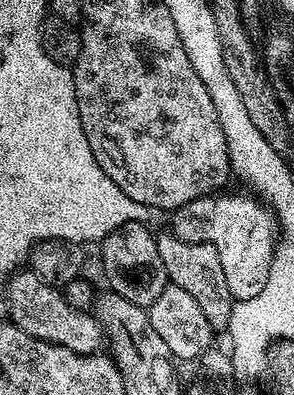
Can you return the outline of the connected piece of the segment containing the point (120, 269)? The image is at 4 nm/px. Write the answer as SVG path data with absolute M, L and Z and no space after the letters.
M142 222L120 226L101 240L100 248L102 248L102 268L106 271L107 282L110 283L107 285L128 302L148 310L152 302L156 302L156 298L164 294L164 290L168 287L168 277L164 258L160 258L158 240L145 228L146 226Z

